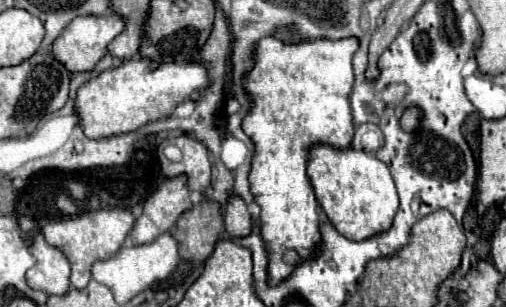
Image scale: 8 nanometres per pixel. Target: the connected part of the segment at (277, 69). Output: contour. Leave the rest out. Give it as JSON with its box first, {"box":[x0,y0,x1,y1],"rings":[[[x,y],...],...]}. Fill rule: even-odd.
{"box":[242,37,358,287],"rings":[[[264,37],[256,45],[256,65],[244,81],[244,87],[254,101],[254,107],[244,117],[242,129],[254,141],[254,159],[248,179],[250,193],[260,205],[260,235],[268,251],[268,285],[272,287],[284,281],[294,271],[294,265],[288,265],[282,259],[286,249],[296,249],[300,253],[300,261],[306,261],[318,253],[318,247],[322,243],[318,201],[306,175],[308,151],[318,143],[328,143],[336,149],[346,149],[352,143],[354,123],[350,109],[350,91],[354,83],[352,55],[356,53],[356,49],[358,41],[352,37],[340,41],[314,39],[304,43],[282,43],[276,37]]]}

